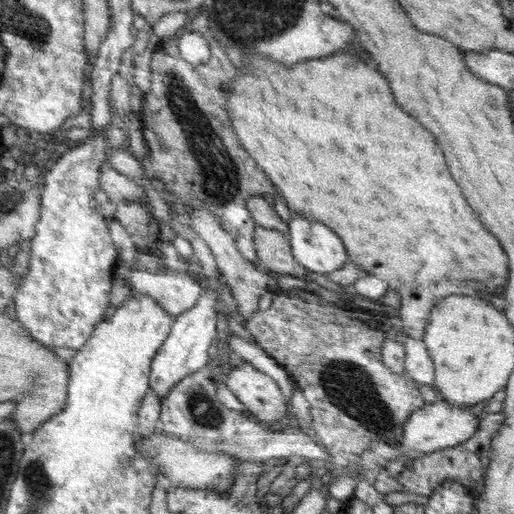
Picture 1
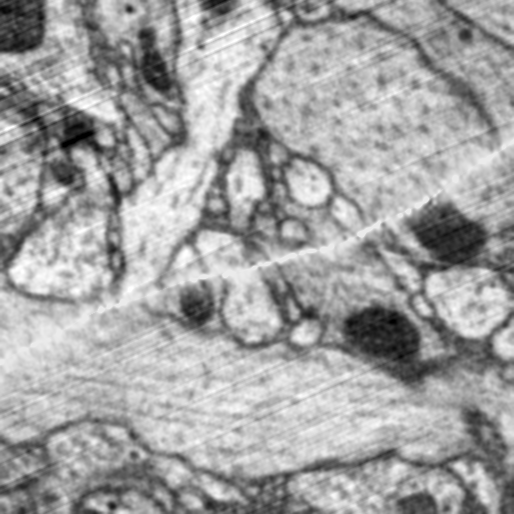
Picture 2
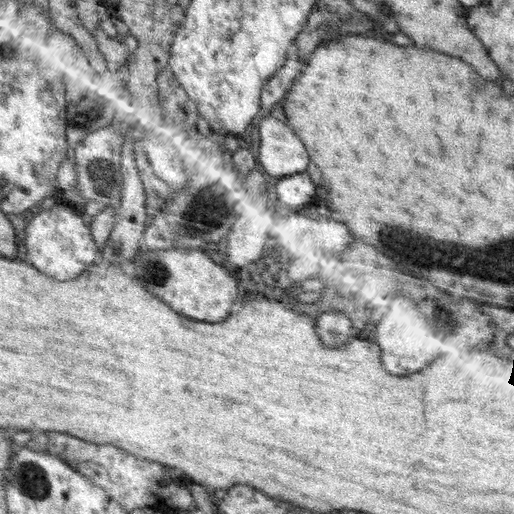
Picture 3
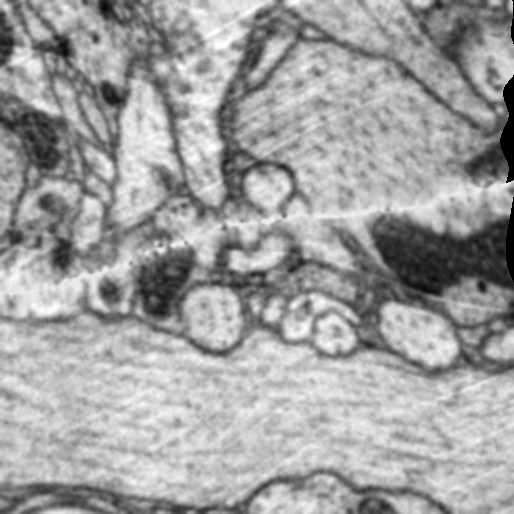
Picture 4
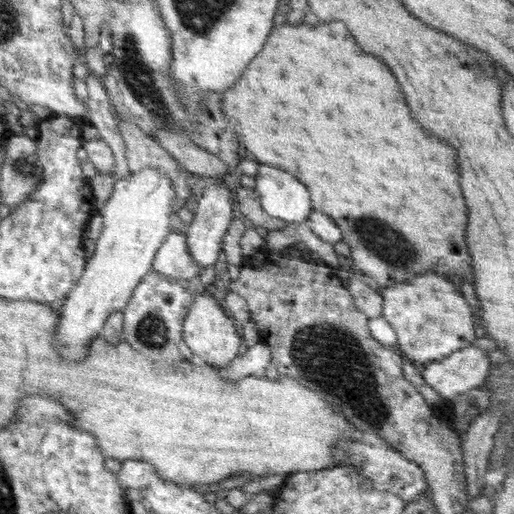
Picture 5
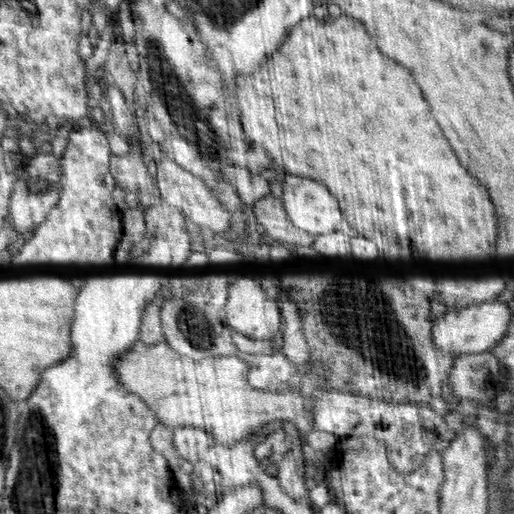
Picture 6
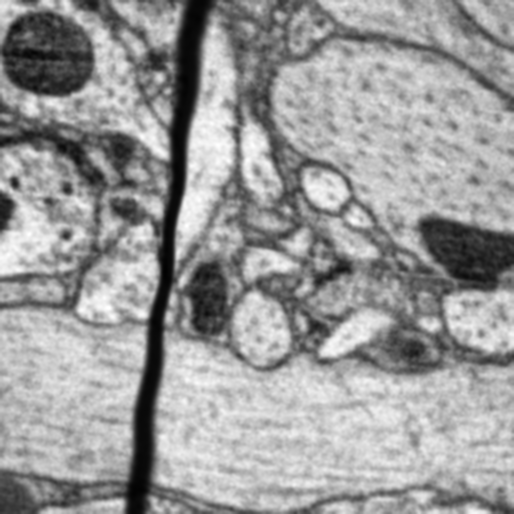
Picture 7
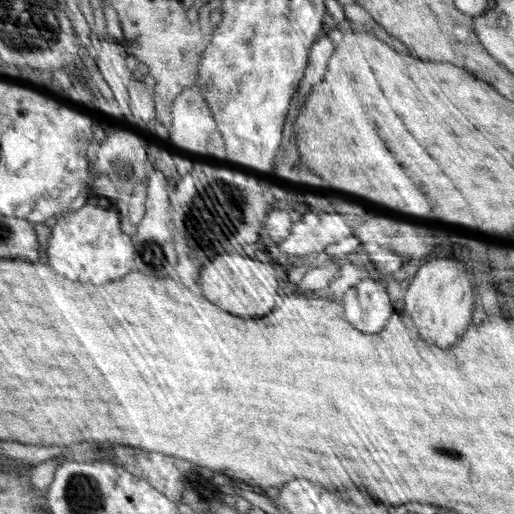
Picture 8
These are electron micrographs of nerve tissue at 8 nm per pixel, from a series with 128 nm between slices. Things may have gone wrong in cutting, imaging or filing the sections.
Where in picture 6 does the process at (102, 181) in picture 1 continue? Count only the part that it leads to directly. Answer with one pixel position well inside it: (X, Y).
(130, 173)

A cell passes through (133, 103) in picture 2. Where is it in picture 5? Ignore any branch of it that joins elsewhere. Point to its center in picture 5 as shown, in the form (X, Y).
(143, 151)

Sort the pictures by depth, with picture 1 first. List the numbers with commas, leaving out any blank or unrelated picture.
1, 6, 5, 2, 7, 4, 8, 3

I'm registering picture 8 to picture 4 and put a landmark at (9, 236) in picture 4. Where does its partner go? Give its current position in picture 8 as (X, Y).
(72, 195)

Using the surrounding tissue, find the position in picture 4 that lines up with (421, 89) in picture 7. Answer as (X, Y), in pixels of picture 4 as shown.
(366, 88)

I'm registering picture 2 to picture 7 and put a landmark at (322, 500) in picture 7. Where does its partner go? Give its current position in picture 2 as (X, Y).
(293, 470)

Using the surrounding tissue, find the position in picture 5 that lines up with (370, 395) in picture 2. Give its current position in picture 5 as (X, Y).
(323, 415)

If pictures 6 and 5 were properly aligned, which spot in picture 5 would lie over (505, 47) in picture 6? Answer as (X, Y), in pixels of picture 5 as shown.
(481, 59)

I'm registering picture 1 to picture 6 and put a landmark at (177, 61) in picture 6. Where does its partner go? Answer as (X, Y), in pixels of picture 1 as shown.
(195, 92)

